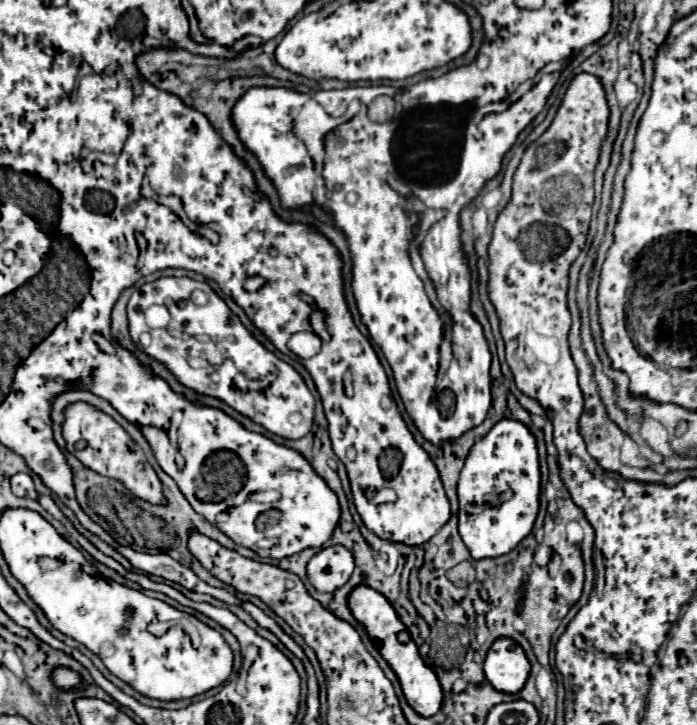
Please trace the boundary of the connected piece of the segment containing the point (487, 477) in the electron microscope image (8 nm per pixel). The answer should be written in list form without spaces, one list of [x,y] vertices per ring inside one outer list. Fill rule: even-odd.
[[[500,419],[472,445],[460,473],[458,499],[458,529],[474,560],[507,554],[532,531],[540,509],[540,461],[536,437],[528,425],[514,419]],[[501,486],[510,491],[500,489]],[[496,501],[500,505],[494,507]]]

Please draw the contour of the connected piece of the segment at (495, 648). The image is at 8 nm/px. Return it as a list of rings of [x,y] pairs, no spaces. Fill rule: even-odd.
[[[500,637],[492,643],[486,655],[484,673],[496,691],[518,693],[528,679],[530,661],[514,639]]]

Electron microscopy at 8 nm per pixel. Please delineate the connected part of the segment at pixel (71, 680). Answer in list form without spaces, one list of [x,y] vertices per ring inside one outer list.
[[[58,667],[54,671],[54,683],[62,689],[72,689],[72,687],[82,687],[80,675],[68,667]]]

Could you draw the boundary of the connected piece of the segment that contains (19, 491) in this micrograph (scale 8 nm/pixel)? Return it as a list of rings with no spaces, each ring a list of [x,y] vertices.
[[[18,473],[18,475],[14,475],[14,477],[10,479],[10,483],[12,483],[12,491],[14,491],[16,497],[30,497],[30,499],[38,499],[30,475],[26,475],[26,473]]]

